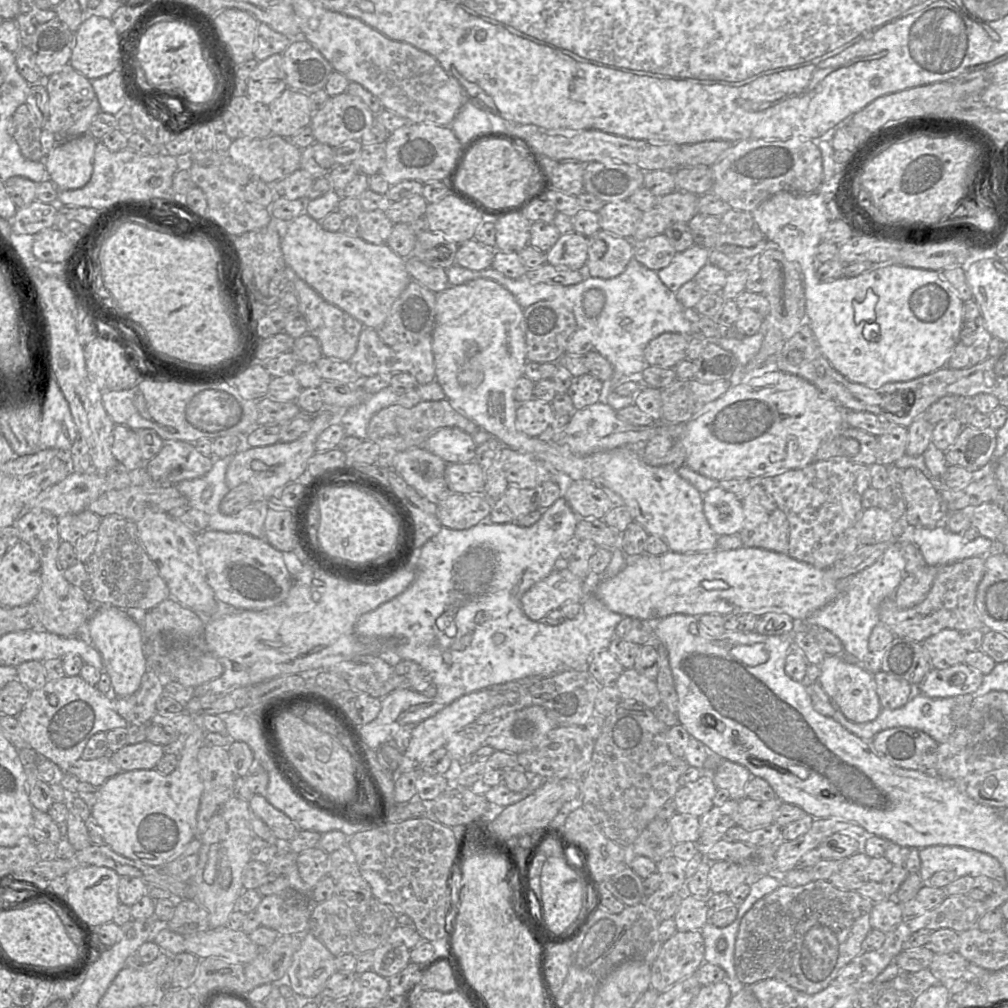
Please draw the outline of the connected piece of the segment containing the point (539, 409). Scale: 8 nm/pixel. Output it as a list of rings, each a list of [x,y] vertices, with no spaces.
[[[532,399],[518,403],[515,426],[528,436],[538,437],[547,432],[554,418],[555,412],[550,402]]]

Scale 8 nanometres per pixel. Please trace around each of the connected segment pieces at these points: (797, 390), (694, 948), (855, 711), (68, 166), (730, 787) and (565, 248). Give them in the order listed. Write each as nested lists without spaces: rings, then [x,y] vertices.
[[[776,369],[769,371],[758,378],[753,378],[739,384],[733,384],[725,394],[706,404],[695,417],[685,423],[683,425],[683,433],[675,441],[680,443],[686,451],[685,465],[706,477],[712,478],[718,482],[730,479],[758,481],[762,477],[778,475],[785,471],[803,468],[814,462],[822,444],[846,425],[844,417],[845,410],[843,410],[835,400],[825,395],[812,383],[795,374]]]
[[[700,931],[676,932],[664,942],[651,964],[651,988],[662,993],[692,976],[704,963],[705,944]]]
[[[827,655],[820,666],[817,682],[829,696],[846,719],[854,723],[871,722],[882,710],[876,692],[874,674],[863,669],[859,664],[847,662],[841,655]]]
[[[88,133],[60,141],[44,159],[49,180],[58,190],[82,188],[91,178],[98,141]]]
[[[721,760],[711,776],[715,786],[727,790],[730,799],[736,801],[746,797],[745,786],[753,777],[746,767],[728,760]]]
[[[575,231],[561,234],[546,252],[547,263],[573,270],[585,270],[588,256],[588,237]]]

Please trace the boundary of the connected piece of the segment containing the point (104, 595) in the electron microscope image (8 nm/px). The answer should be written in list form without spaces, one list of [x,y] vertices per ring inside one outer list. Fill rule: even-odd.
[[[118,515],[101,517],[98,540],[91,557],[84,564],[92,585],[91,601],[98,606],[126,610],[136,619],[170,598],[167,584],[147,555],[136,523]]]

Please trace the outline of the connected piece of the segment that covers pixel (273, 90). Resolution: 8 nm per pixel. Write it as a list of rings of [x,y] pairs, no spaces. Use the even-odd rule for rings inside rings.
[[[274,54],[258,63],[246,82],[246,96],[268,106],[287,89],[281,54]]]

